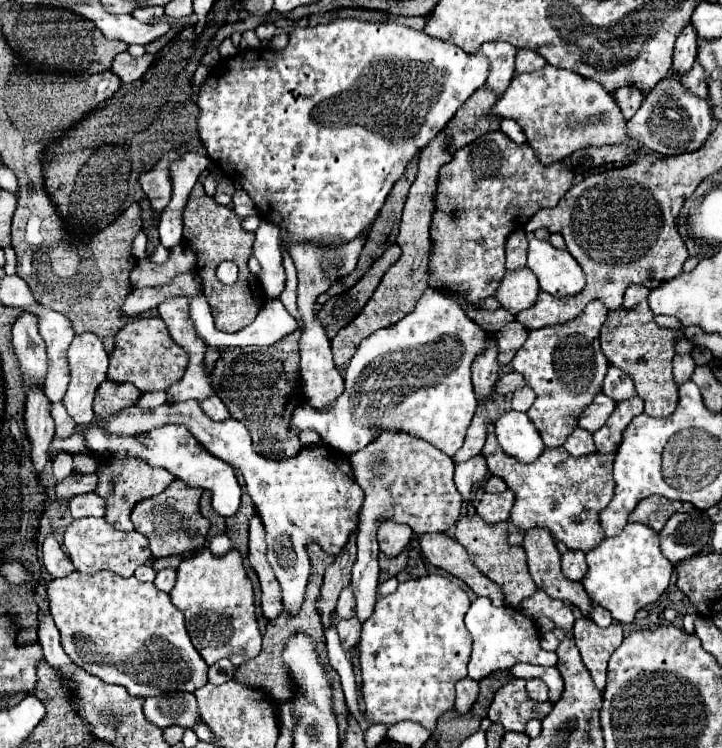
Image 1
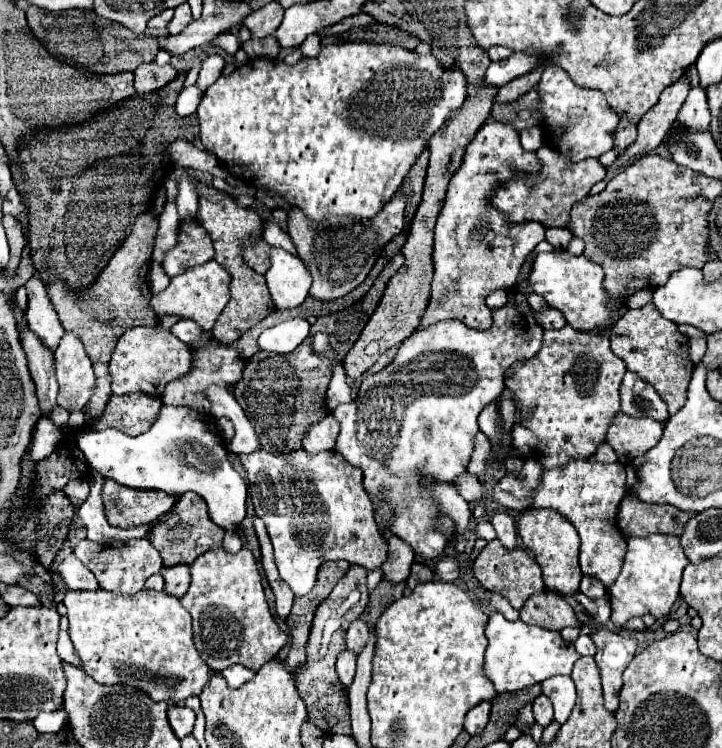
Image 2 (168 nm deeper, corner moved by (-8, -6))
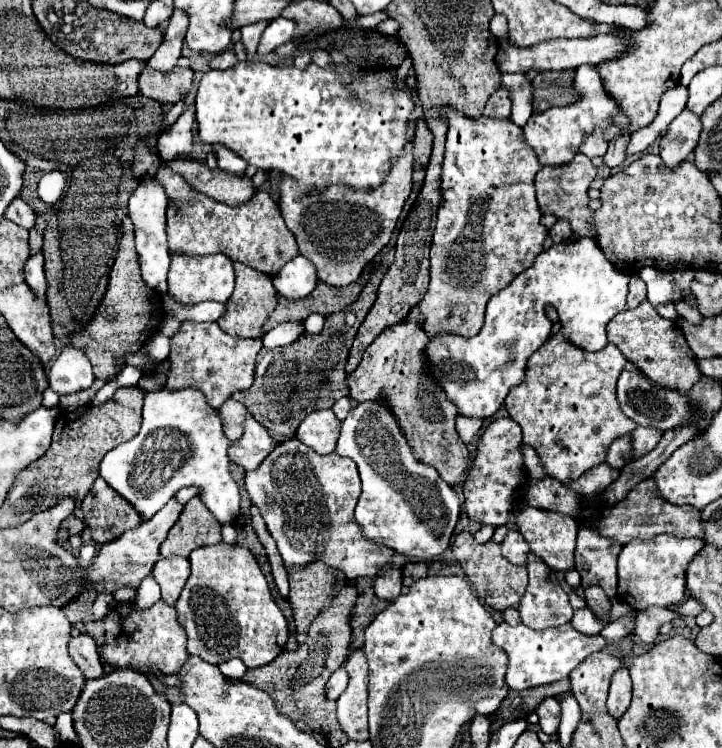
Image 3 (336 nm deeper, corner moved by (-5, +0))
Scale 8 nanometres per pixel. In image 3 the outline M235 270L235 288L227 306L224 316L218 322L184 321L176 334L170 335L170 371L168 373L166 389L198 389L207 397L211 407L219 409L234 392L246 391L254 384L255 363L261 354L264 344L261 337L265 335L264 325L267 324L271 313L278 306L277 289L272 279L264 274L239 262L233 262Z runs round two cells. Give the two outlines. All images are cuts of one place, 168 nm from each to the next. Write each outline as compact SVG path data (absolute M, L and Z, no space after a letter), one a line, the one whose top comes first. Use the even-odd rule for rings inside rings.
M233 262L235 270L235 288L227 306L224 316L218 320L220 329L228 335L261 339L265 335L264 325L267 324L271 313L278 306L277 289L274 288L272 279L264 274L239 262Z
M184 321L179 326L176 334L170 335L170 371L168 373L166 389L198 389L207 397L207 403L211 407L219 409L234 392L246 391L254 384L255 363L257 356L261 354L264 344L262 339L243 338L228 335L217 322Z

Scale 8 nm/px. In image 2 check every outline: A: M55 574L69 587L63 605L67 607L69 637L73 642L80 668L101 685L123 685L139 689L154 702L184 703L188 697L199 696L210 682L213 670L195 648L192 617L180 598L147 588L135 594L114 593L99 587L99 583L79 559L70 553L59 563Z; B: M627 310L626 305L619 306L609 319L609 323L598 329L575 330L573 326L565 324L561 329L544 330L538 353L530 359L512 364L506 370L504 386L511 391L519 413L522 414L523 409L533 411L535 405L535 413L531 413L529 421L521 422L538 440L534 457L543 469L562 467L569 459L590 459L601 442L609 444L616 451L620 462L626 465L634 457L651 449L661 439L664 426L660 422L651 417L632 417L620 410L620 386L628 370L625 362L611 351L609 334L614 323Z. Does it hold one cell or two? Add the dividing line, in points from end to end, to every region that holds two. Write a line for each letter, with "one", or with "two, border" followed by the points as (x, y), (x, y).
A: two, border (99, 587), (93, 589), (69, 589)
B: two, border (619, 409), (612, 417), (605, 431), (604, 441)

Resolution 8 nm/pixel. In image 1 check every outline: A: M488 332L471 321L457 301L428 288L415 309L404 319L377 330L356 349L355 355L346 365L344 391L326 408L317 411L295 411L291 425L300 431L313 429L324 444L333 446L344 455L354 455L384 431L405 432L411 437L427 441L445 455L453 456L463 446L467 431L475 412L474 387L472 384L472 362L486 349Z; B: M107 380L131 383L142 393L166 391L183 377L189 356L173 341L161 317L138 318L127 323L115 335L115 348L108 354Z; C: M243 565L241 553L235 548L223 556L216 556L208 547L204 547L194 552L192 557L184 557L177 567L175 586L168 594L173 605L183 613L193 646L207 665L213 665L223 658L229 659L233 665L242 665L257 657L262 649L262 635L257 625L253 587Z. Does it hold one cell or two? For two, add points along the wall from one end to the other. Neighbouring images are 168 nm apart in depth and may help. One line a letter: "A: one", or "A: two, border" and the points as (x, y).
A: one
B: one
C: one

